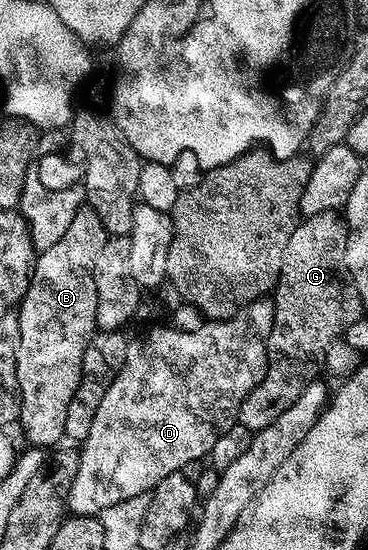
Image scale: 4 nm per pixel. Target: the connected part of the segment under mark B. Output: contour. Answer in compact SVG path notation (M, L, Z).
M78 209L64 236L37 254L30 286L22 304L17 306L20 323L20 347L16 347L17 424L22 425L22 433L31 446L54 447L66 436L64 422L68 403L72 403L72 395L76 395L76 387L80 387L84 351L88 351L98 329L94 261L99 258L107 236L104 223L100 223L100 215L94 209Z

